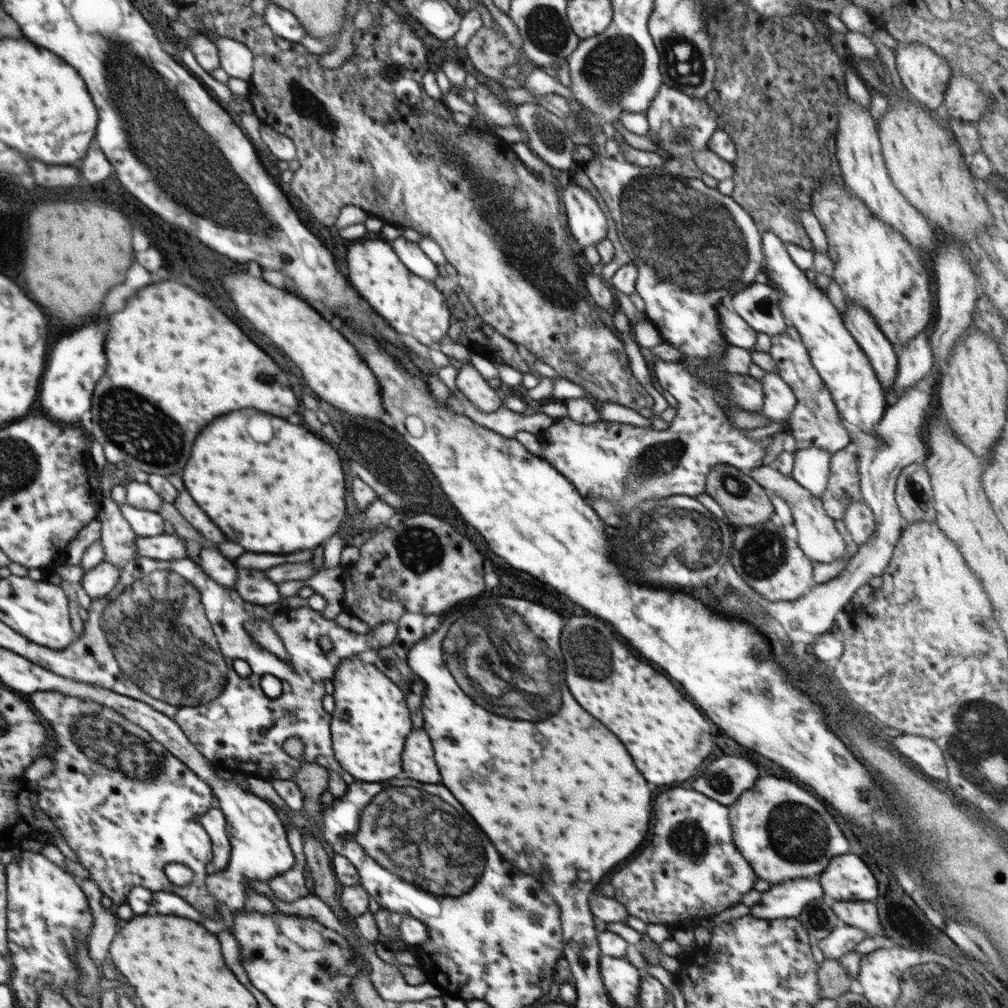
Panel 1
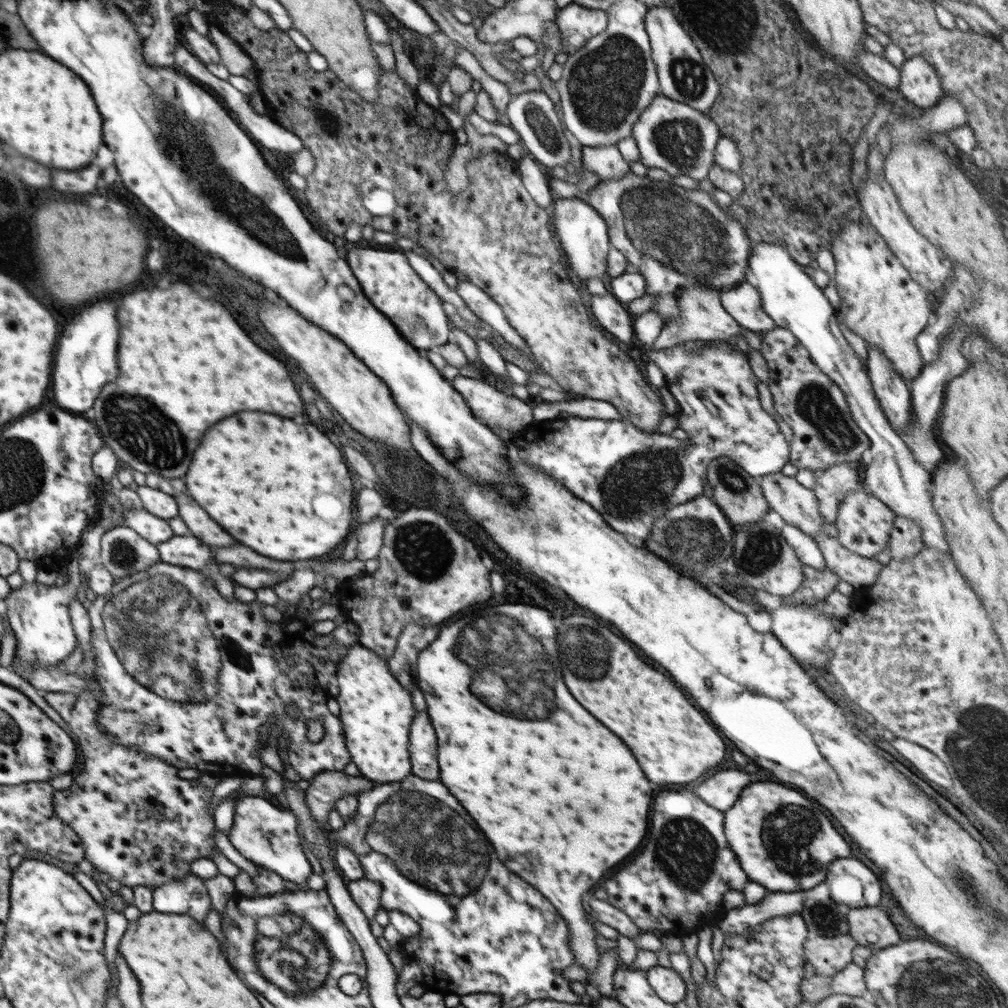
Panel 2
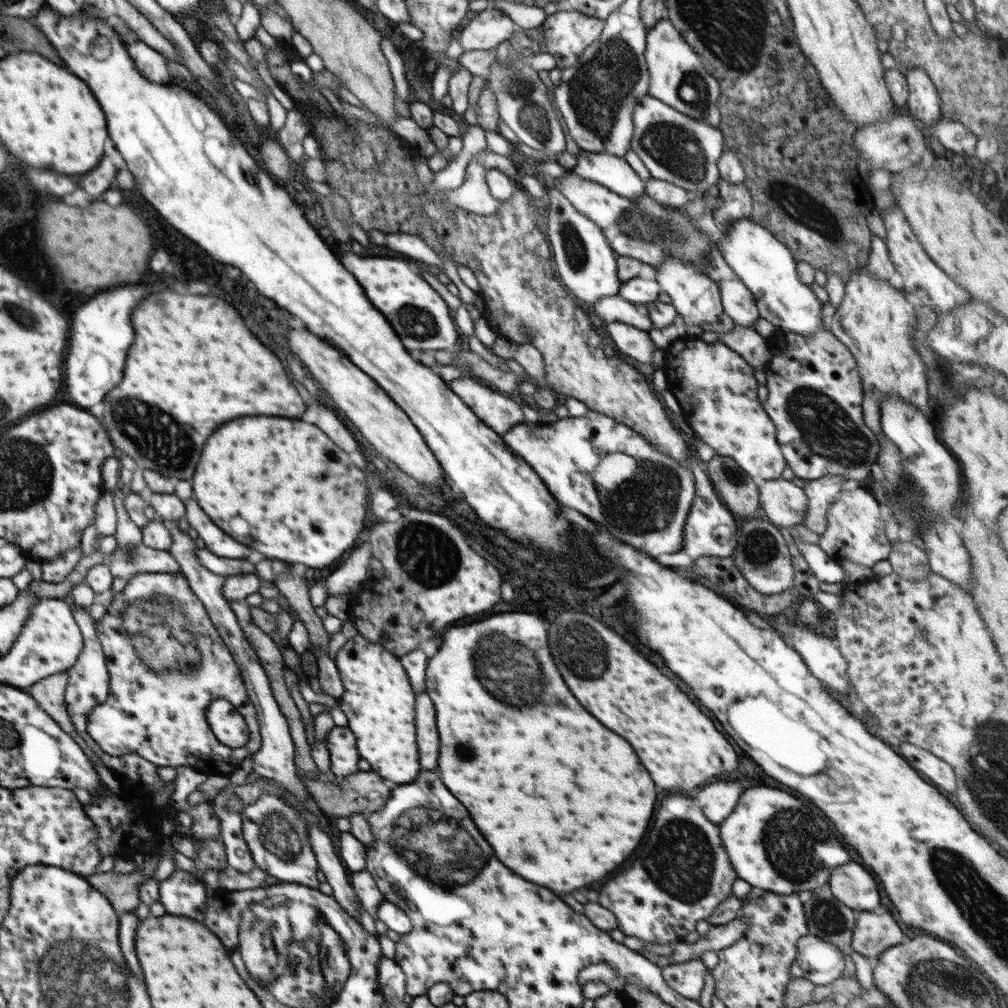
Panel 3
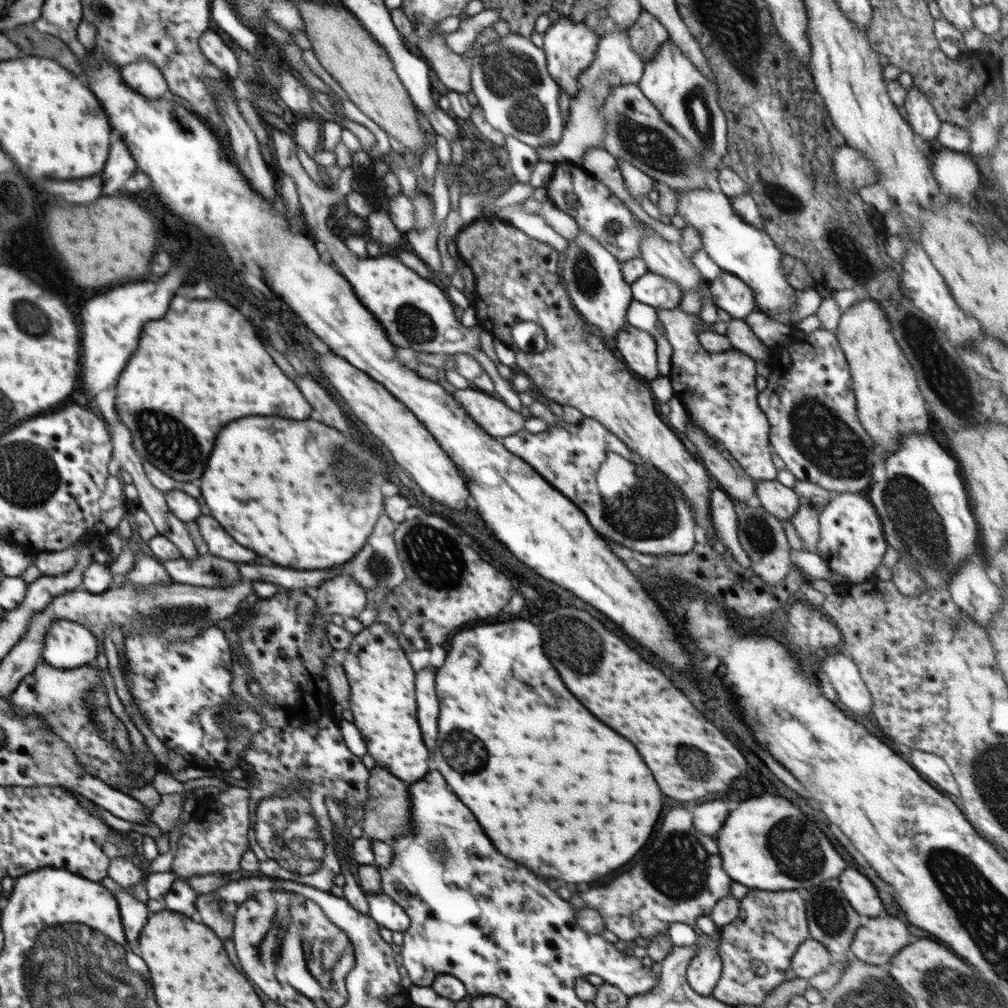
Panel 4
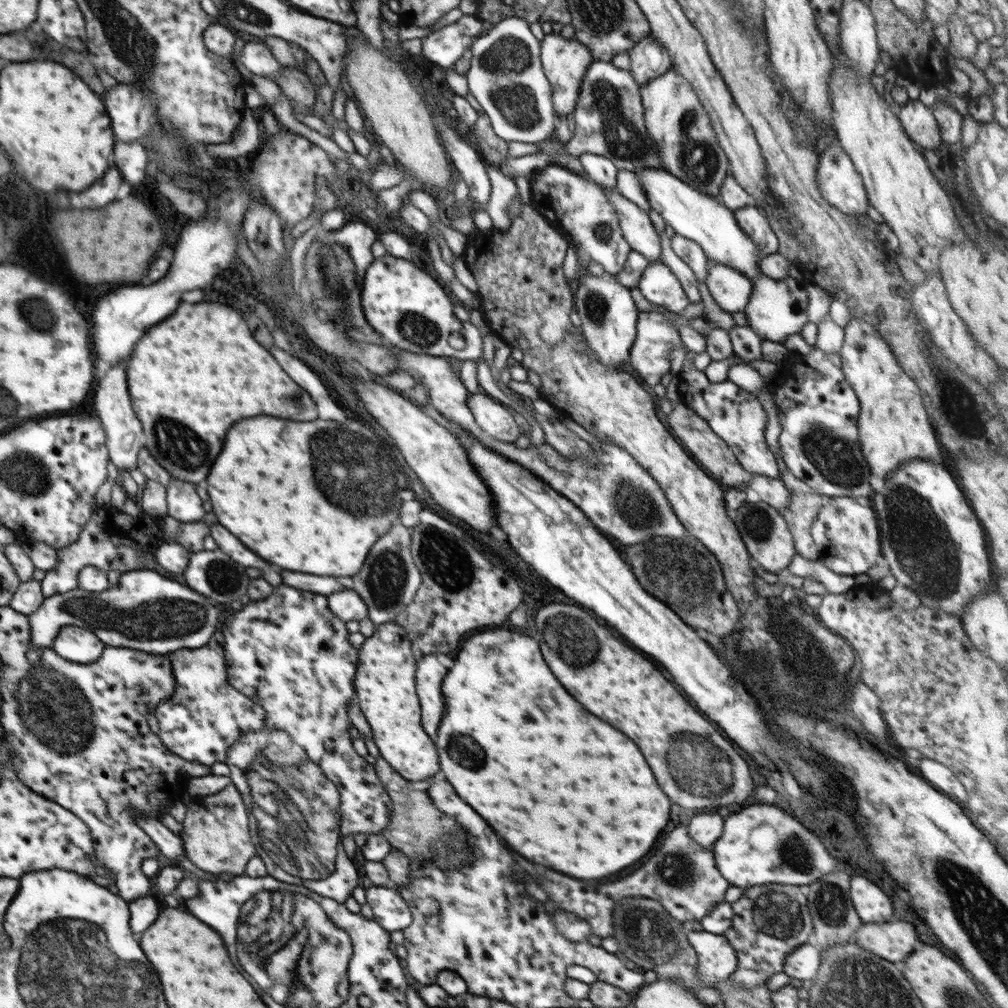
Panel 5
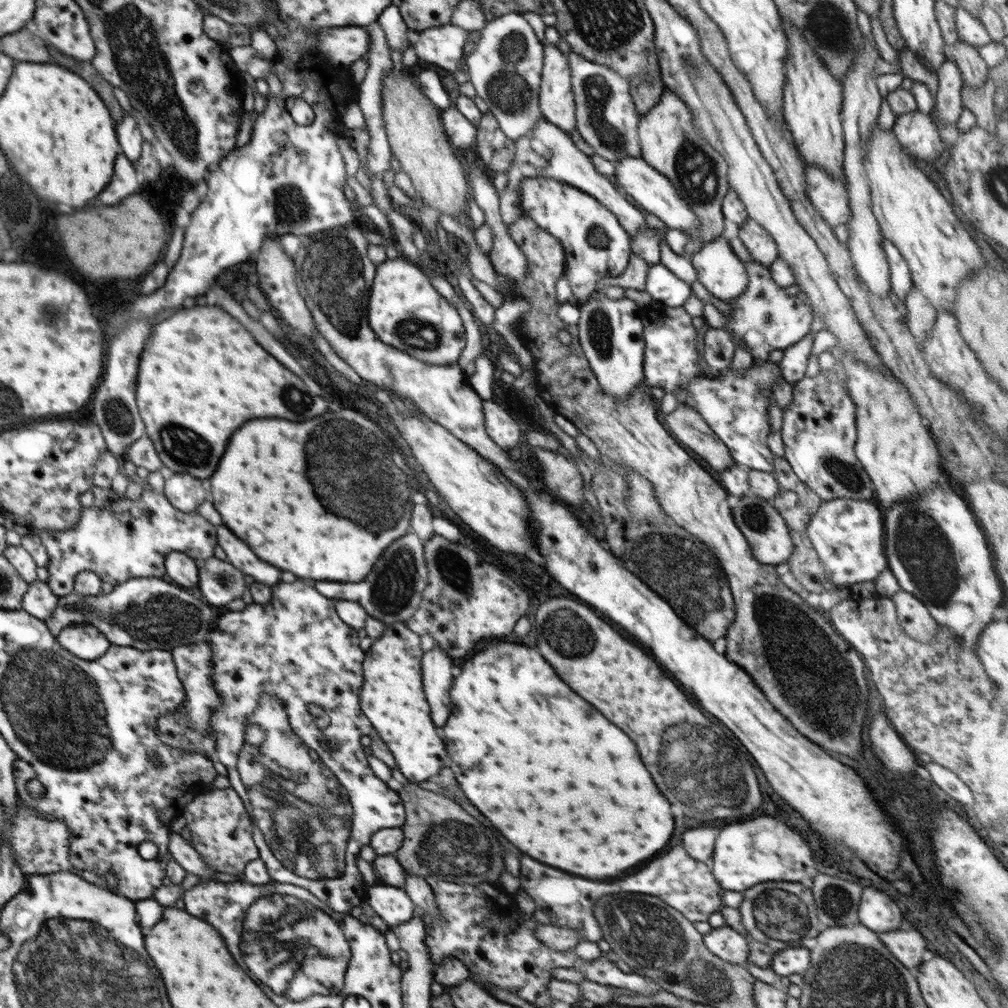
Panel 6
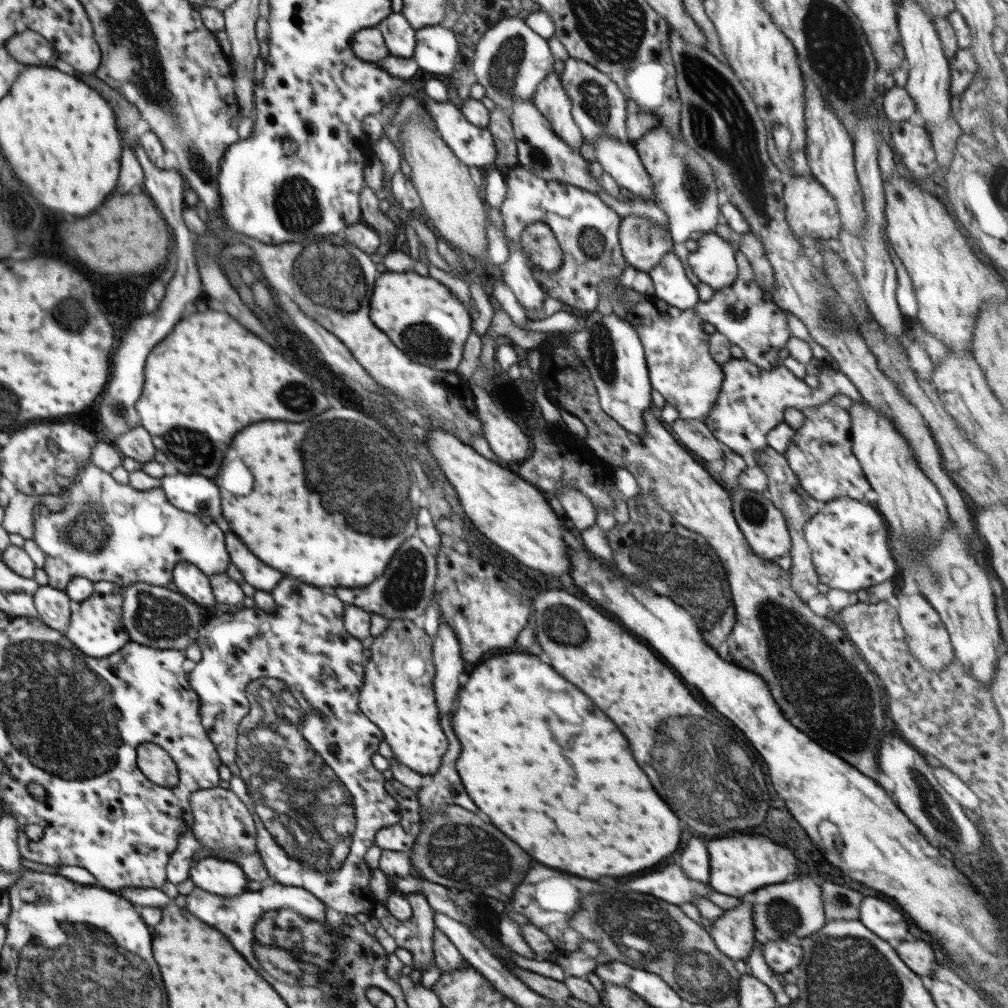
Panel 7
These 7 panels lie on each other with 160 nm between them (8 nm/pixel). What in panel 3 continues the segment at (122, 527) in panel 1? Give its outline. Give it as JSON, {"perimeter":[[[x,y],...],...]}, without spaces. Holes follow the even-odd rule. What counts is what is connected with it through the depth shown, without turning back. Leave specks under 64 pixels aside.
{"perimeter":[[[117,542],[117,547],[111,555],[112,564],[109,569],[114,576],[111,587],[113,598],[122,592],[133,574],[181,571],[180,565],[169,551],[150,548],[143,542]]]}

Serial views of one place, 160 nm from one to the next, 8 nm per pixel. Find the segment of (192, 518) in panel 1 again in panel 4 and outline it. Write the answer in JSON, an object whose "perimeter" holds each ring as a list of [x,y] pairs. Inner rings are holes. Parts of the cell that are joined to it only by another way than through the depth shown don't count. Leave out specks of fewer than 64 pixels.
{"perimeter":[[[201,515],[196,519],[196,523],[208,545],[210,554],[234,560],[234,562],[250,562],[256,558],[256,554],[252,550],[246,550],[236,540],[232,540],[232,536],[228,536],[228,532],[224,532],[222,526],[214,518]]]}

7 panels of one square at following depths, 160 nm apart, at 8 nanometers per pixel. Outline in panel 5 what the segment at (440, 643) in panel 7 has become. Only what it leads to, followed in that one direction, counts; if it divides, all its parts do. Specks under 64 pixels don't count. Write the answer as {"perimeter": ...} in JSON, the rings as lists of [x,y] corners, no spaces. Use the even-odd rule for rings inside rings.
{"perimeter":[[[428,653],[428,656],[417,661],[416,690],[422,704],[422,726],[434,742],[444,712],[444,696],[440,684],[448,670],[449,666],[445,667],[435,653]]]}

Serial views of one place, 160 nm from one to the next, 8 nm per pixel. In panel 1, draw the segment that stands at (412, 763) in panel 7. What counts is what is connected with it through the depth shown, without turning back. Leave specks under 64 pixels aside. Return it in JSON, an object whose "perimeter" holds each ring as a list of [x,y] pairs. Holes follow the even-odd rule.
{"perimeter":[[[358,657],[342,659],[337,664],[337,669],[333,673],[334,700],[336,700],[336,710],[332,714],[332,748],[334,756],[340,762],[340,766],[348,774],[352,774],[356,781],[383,782],[396,778],[402,772],[402,748],[404,740],[412,730],[412,720],[410,712],[404,700],[404,694],[396,684],[388,678],[374,663],[364,663]]]}

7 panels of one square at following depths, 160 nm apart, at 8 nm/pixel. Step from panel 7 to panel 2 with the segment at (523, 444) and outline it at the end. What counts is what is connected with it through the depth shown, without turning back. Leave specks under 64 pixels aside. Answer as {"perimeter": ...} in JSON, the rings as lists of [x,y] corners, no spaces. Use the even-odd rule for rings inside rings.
{"perimeter":[[[460,375],[451,380],[451,385],[465,398],[473,415],[490,428],[499,426],[507,432],[518,432],[535,422],[533,410],[526,401],[502,393],[487,381]]]}

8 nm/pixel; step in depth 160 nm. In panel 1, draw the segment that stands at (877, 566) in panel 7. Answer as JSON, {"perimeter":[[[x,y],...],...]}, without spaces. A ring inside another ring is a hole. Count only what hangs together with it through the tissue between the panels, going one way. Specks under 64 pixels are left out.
{"perimeter":[[[863,500],[852,501],[846,507],[843,521],[850,538],[858,545],[868,542],[876,528],[874,514]]]}

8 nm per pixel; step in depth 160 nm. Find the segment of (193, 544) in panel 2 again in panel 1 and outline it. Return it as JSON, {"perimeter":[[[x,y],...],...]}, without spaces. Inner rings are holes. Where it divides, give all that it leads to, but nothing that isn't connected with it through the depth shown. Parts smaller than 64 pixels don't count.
{"perimeter":[[[162,533],[158,536],[137,537],[138,556],[154,560],[180,560],[187,558],[185,539],[176,534]]]}

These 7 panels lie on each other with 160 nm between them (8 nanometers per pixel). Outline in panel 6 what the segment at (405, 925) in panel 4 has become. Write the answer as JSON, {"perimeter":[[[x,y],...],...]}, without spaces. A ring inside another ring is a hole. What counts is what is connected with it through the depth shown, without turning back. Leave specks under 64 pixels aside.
{"perimeter":[[[376,884],[368,887],[370,906],[387,922],[389,928],[408,922],[417,911],[415,904],[401,887]]]}

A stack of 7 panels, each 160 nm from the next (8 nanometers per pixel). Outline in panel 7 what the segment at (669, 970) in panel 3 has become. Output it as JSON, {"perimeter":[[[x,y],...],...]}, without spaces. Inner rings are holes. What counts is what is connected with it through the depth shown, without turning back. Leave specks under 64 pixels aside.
{"perimeter":[[[742,898],[733,909],[724,911],[711,925],[711,938],[718,950],[732,961],[748,962],[754,948],[755,918],[752,900]]]}

